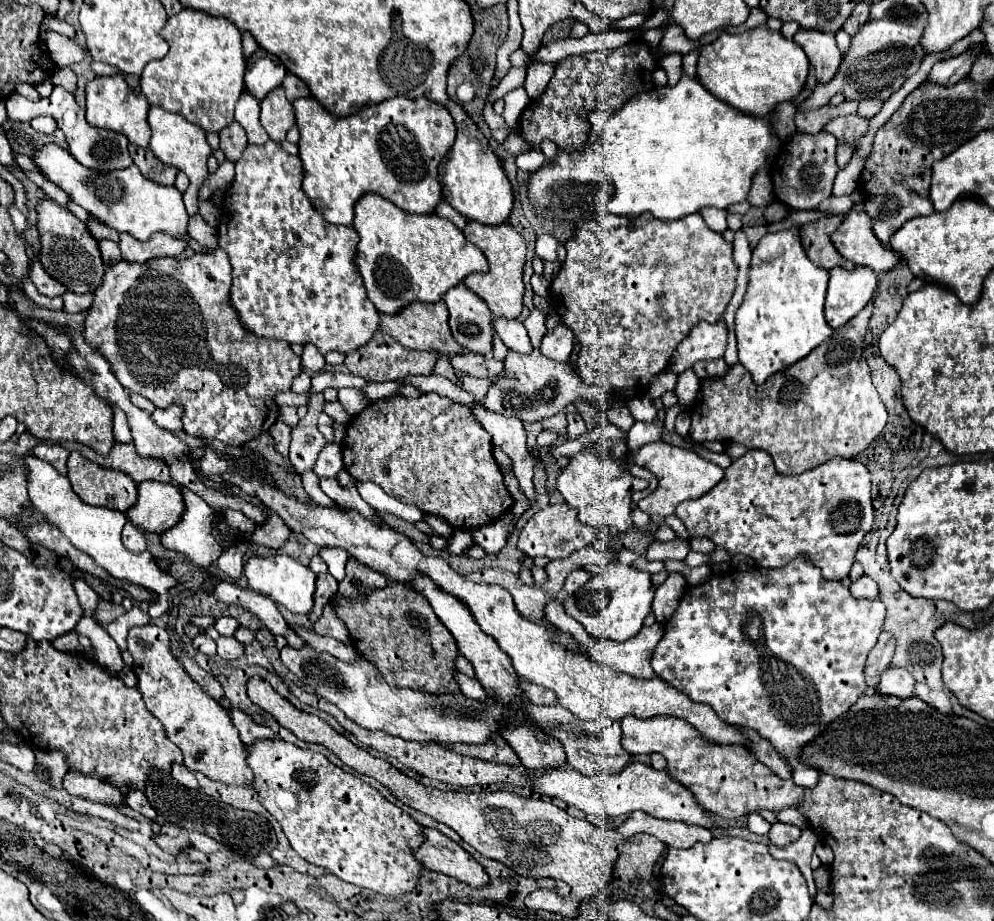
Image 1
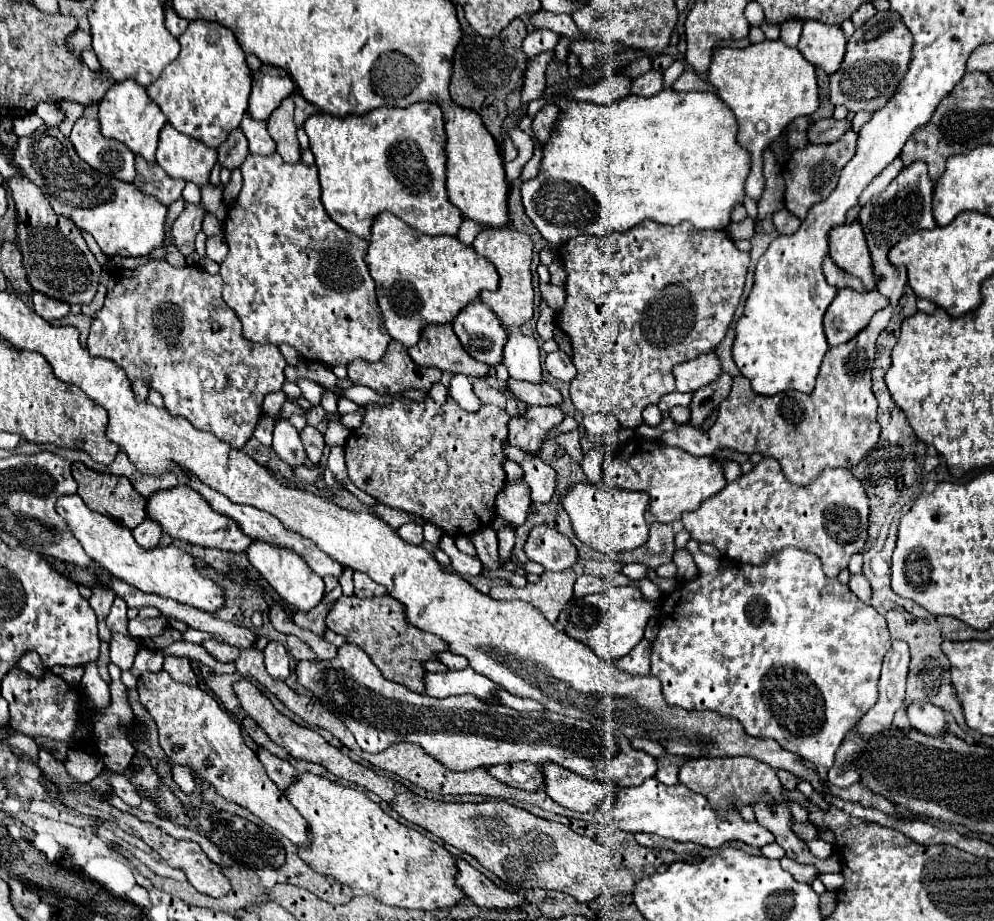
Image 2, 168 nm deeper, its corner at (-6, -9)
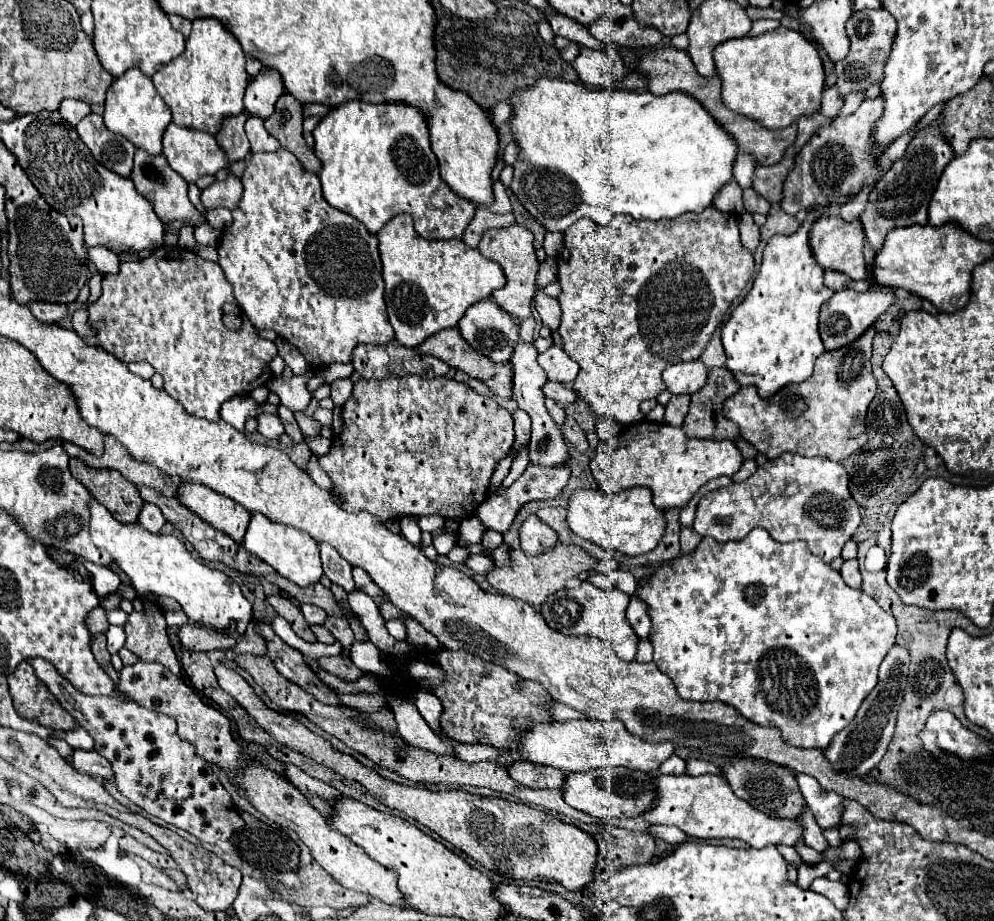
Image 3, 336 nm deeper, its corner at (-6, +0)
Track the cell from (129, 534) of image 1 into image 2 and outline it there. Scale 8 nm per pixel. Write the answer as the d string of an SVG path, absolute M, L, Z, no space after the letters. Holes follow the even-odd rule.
M145 519L141 525L133 529L133 537L143 549L153 549L161 539L161 527L155 521Z

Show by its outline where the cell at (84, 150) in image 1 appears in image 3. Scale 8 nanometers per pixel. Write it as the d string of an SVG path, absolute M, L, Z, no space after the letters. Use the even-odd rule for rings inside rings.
M89 114L75 128L99 164L123 178L131 174L135 146L125 136L109 132L103 124L103 116Z

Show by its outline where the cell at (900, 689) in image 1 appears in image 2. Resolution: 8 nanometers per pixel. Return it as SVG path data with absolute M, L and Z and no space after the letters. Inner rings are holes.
M915 701L905 709L905 713L907 713L911 727L923 733L937 735L941 731L947 731L945 721L943 721L943 711L937 705L931 705L927 701Z

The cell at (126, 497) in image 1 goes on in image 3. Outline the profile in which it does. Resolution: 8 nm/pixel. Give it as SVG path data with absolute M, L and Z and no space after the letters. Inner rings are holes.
M81 460L69 462L71 474L91 492L91 496L103 504L115 520L123 524L137 522L137 516L143 508L137 486L129 484L117 470L95 470L85 466Z

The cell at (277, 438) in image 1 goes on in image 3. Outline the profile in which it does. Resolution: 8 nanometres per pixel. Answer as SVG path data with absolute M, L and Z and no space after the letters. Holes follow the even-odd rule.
M393 376L393 378L371 378L371 380L357 380L353 386L353 394L351 398L343 404L341 408L341 420L343 420L343 430L341 434L333 436L333 444L331 450L325 456L319 456L319 464L321 468L329 474L331 482L333 482L333 496L337 498L337 504L341 504L341 508L349 510L349 512L369 512L373 516L379 518L381 524L385 524L387 520L401 520L403 516L441 516L445 520L465 520L469 516L475 514L477 506L481 504L481 500L485 500L487 496L487 488L489 488L489 480L499 464L499 460L503 460L513 444L515 432L513 432L513 418L511 412L507 412L505 408L501 408L493 398L485 398L475 394L471 388L467 388L465 384L459 384L451 378L421 378L421 376Z

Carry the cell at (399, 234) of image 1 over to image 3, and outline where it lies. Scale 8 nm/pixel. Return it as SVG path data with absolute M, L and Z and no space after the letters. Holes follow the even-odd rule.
M399 214L377 234L383 262L385 304L395 338L405 348L417 348L439 330L455 328L465 310L507 284L497 262L491 262L461 240L425 240L417 236L409 214Z

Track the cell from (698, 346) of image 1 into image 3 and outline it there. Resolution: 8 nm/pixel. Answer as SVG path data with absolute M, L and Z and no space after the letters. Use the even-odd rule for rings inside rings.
M701 360L679 362L663 372L663 380L671 394L693 394L703 388L707 380L707 368L701 364Z

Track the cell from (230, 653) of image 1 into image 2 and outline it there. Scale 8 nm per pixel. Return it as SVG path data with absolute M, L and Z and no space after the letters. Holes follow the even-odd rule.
M209 639L209 641L203 643L203 647L205 647L215 659L219 659L219 661L223 661L223 663L233 663L233 661L237 661L237 657L239 657L239 649L233 647L233 645L227 645L227 643L223 643L223 641Z

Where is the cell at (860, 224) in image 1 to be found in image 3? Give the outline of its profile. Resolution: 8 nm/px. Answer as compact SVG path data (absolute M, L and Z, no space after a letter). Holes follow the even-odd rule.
M821 216L809 230L809 246L813 250L813 256L817 264L823 270L835 270L843 272L853 280L865 280L867 278L867 264L863 258L863 226L859 220L845 222L841 216Z

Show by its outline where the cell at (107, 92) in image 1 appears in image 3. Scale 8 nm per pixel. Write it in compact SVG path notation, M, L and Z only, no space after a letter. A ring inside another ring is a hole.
M131 68L121 78L115 78L113 84L109 86L103 118L105 118L105 126L111 132L123 134L137 148L149 154L161 154L161 138L171 122L171 110L155 90L151 78L139 72L137 68Z

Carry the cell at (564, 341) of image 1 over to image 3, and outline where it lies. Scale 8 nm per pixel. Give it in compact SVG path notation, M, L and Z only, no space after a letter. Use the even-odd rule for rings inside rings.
M551 346L547 352L537 356L539 366L545 370L547 378L553 382L571 384L579 372L579 366L563 352L563 348Z

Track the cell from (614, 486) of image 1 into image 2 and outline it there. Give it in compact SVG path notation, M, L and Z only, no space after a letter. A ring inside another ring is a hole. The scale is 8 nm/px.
M583 483L569 489L567 497L563 499L563 507L569 513L575 535L589 547L607 555L635 549L643 545L649 537L649 525L645 521L645 511L649 507L647 493Z

